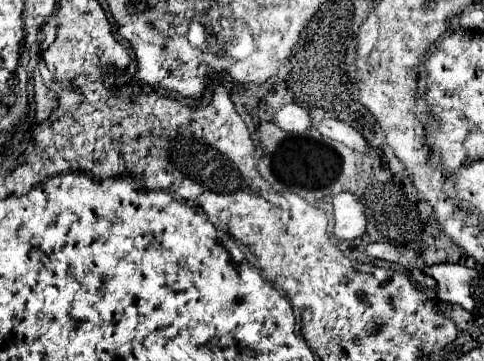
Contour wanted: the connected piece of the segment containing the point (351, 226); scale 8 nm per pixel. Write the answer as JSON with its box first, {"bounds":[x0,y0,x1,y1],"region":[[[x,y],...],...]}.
{"bounds":[333,192,365,240],"region":[[[341,192],[333,198],[333,238],[355,240],[365,232],[365,224],[363,206],[353,194]]]}

